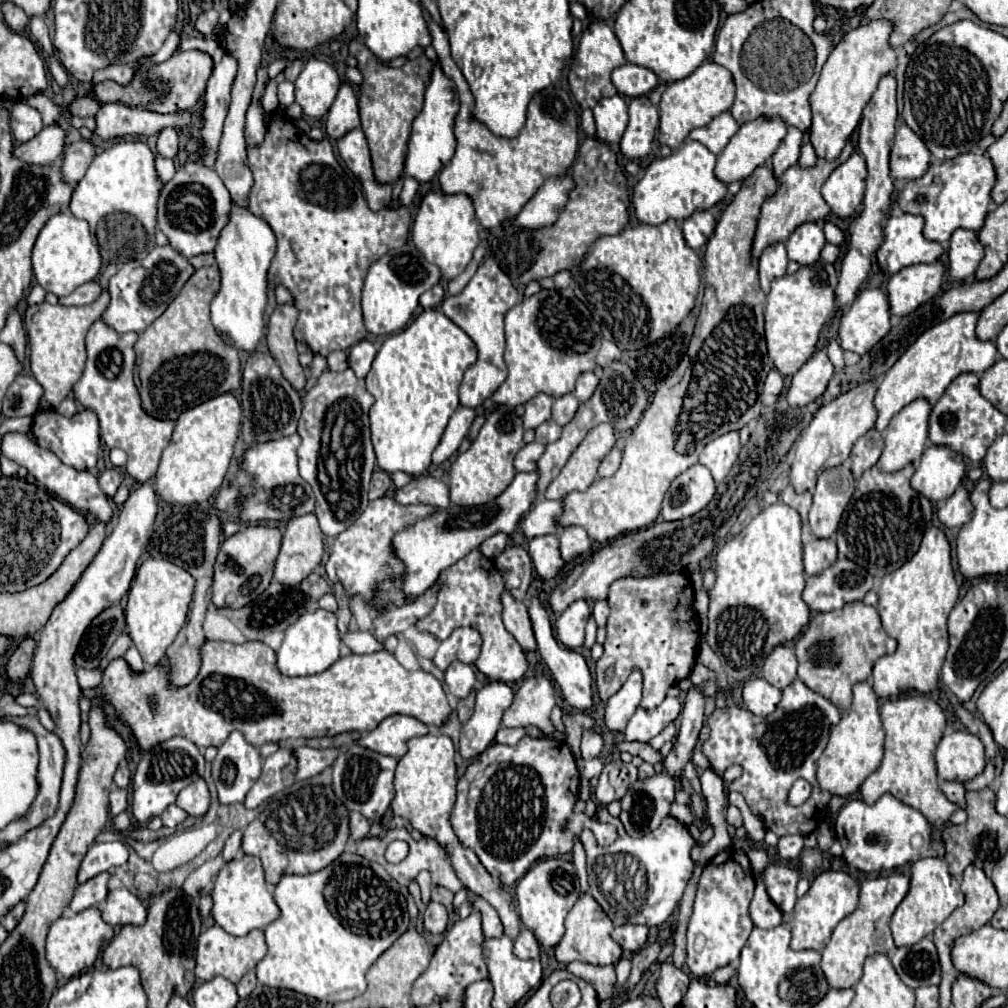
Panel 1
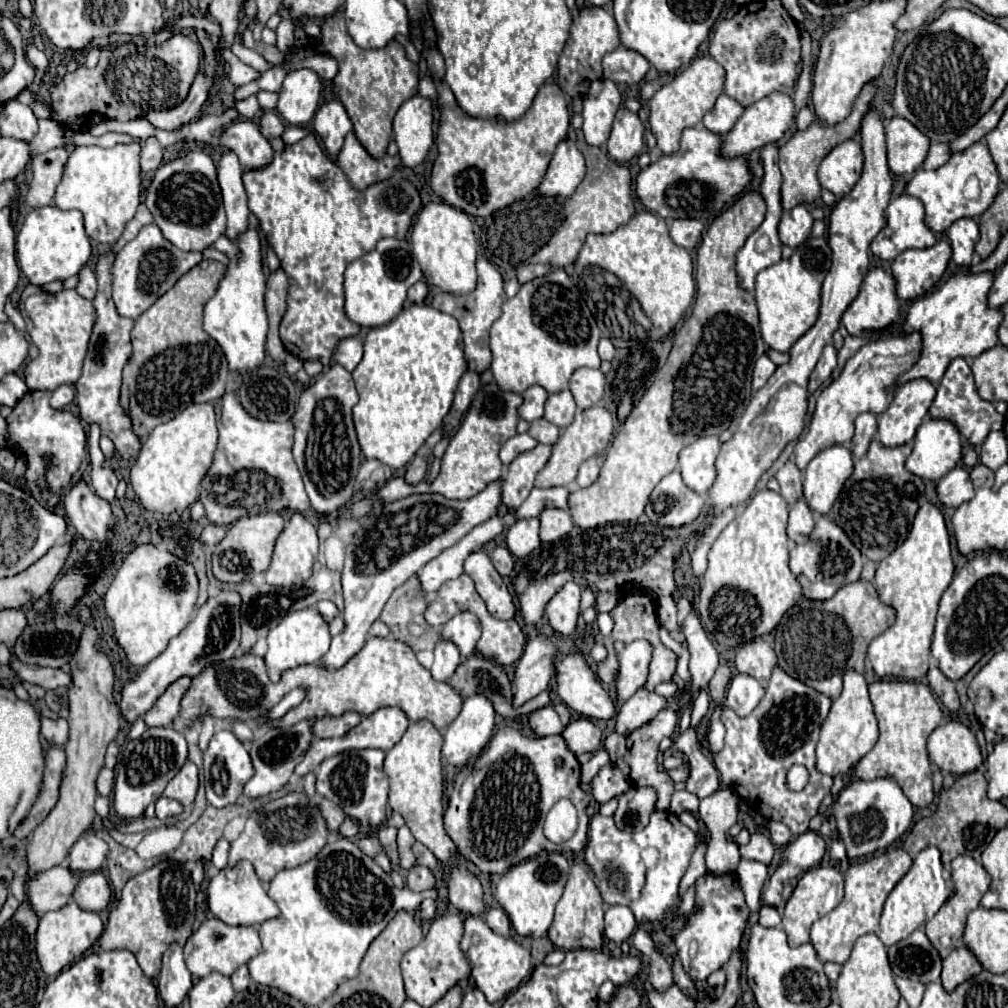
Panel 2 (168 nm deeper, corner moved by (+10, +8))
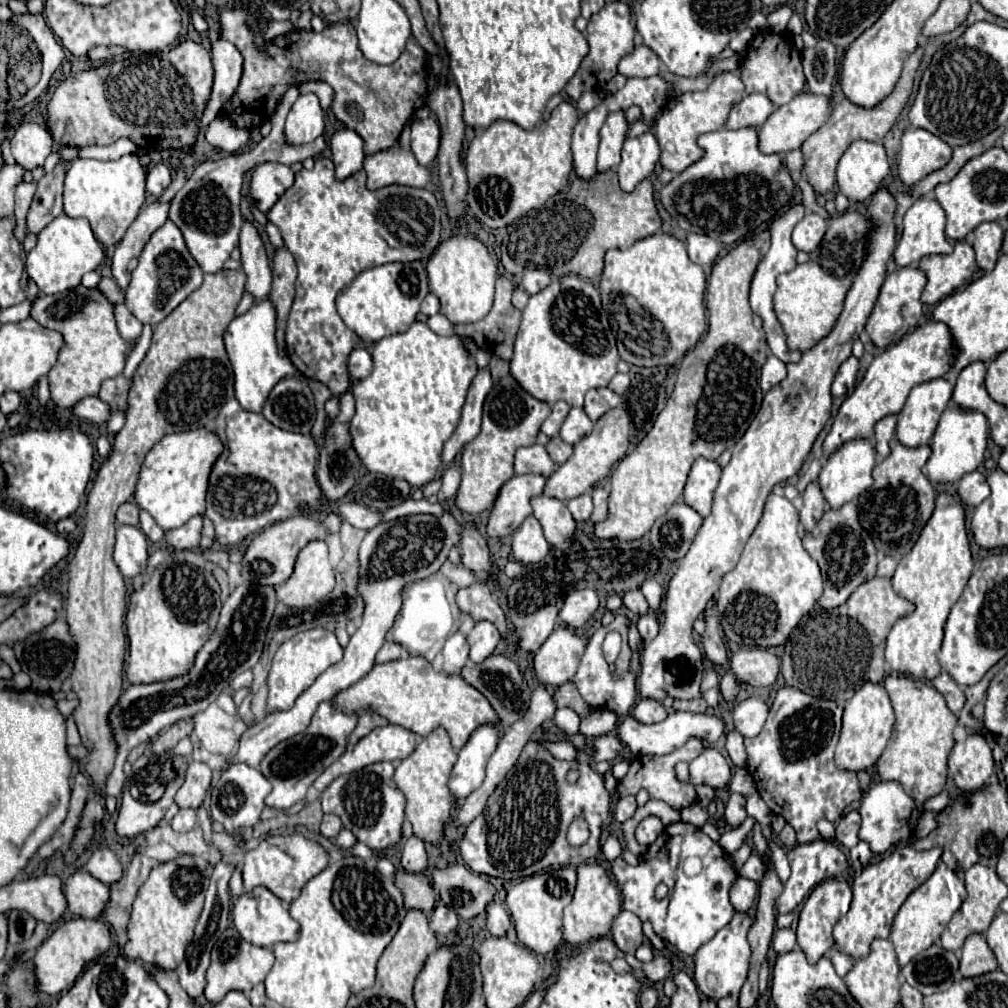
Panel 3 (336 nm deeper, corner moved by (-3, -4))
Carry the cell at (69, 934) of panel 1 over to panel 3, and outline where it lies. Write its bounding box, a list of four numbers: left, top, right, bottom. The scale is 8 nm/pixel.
[33,919,111,995]

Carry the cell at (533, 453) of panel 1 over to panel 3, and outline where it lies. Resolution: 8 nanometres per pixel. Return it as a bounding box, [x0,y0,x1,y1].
[515,443,555,477]

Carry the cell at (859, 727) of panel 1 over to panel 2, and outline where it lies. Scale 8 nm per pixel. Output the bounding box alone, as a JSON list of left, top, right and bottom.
[816,671,878,777]

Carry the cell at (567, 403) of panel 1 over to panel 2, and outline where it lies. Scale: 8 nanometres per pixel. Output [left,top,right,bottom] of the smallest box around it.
[544,389,576,429]

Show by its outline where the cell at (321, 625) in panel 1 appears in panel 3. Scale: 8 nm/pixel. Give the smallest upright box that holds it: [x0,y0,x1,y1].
[267,627,343,711]

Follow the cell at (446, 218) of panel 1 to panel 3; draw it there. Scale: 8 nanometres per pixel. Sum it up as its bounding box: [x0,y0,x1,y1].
[427,235,497,325]

